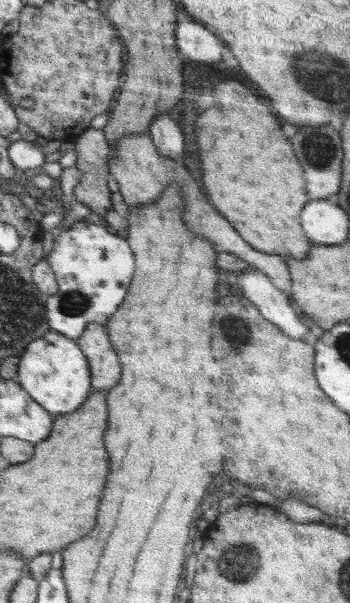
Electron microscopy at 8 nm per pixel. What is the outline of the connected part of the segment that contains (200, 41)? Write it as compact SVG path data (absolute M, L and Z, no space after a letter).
M181 21L174 29L176 46L182 56L195 61L219 61L223 43L211 31L207 31L201 23Z

